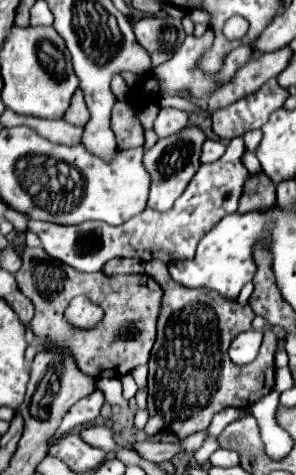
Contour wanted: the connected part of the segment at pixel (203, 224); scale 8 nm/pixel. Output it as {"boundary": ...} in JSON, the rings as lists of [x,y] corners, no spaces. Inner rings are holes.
{"boundary":[[[234,138],[226,146],[226,154],[212,162],[202,164],[200,170],[194,174],[192,182],[184,190],[184,194],[174,202],[172,210],[158,212],[152,208],[142,210],[138,216],[130,218],[120,226],[108,226],[106,222],[84,222],[80,226],[60,226],[52,222],[36,222],[30,220],[28,228],[36,232],[44,244],[44,250],[80,270],[80,272],[98,272],[102,266],[112,258],[136,258],[142,262],[160,260],[164,264],[194,258],[196,246],[200,238],[220,222],[220,218],[234,214],[238,210],[240,196],[244,192],[244,182],[248,180],[248,170],[242,164],[244,154],[244,140]]]}

